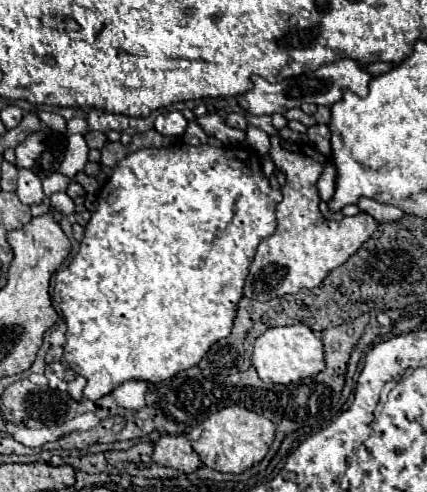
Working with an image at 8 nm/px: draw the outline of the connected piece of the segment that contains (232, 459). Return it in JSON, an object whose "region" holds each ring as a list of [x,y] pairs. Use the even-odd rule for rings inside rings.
{"region":[[[229,406],[215,414],[211,414],[205,422],[193,428],[193,450],[199,454],[201,462],[217,472],[233,472],[241,474],[261,462],[273,444],[275,426],[263,414]]]}

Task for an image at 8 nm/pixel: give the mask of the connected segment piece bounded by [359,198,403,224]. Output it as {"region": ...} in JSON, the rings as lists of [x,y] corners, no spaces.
{"region":[[[361,198],[359,200],[359,208],[367,214],[371,214],[379,224],[385,224],[385,222],[399,222],[399,218],[403,218],[403,212],[395,206],[387,206],[387,204],[379,204],[375,200],[369,200],[369,198]]]}

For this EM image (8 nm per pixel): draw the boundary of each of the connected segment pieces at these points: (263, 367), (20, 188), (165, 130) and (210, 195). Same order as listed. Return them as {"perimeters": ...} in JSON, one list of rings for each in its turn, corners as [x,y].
{"perimeters":[[[[305,324],[269,328],[253,344],[253,366],[263,382],[271,384],[291,384],[325,370],[323,342]]],[[[19,168],[15,194],[17,194],[19,200],[21,200],[23,204],[27,204],[27,206],[45,202],[45,194],[43,194],[43,190],[41,190],[41,180],[39,180],[31,170],[25,170],[25,168]]],[[[177,110],[159,114],[155,120],[155,130],[165,136],[181,136],[185,132],[185,128],[187,128],[187,120]]],[[[209,144],[203,146],[173,146],[173,148],[145,148],[125,156],[117,166],[115,174],[103,184],[99,196],[99,206],[93,212],[89,224],[85,226],[85,238],[79,246],[79,252],[57,270],[55,286],[53,286],[53,302],[61,308],[67,324],[67,342],[61,362],[81,374],[87,380],[83,396],[89,400],[97,400],[107,396],[119,384],[127,380],[143,380],[143,382],[161,382],[167,380],[191,366],[197,366],[205,352],[221,338],[229,336],[233,328],[233,318],[237,310],[237,302],[243,296],[243,284],[247,278],[247,268],[253,262],[255,250],[261,238],[271,236],[275,232],[275,206],[281,202],[281,192],[269,186],[269,180],[261,172],[261,162],[255,152],[243,148],[215,148]]]]}

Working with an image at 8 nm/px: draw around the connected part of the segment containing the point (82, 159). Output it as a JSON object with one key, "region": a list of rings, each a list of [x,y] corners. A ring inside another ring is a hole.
{"region":[[[71,134],[69,136],[69,146],[67,146],[67,152],[65,152],[65,158],[61,162],[59,172],[63,176],[79,174],[83,170],[85,162],[87,162],[87,154],[89,154],[89,148],[85,144],[85,138],[81,134]]]}

